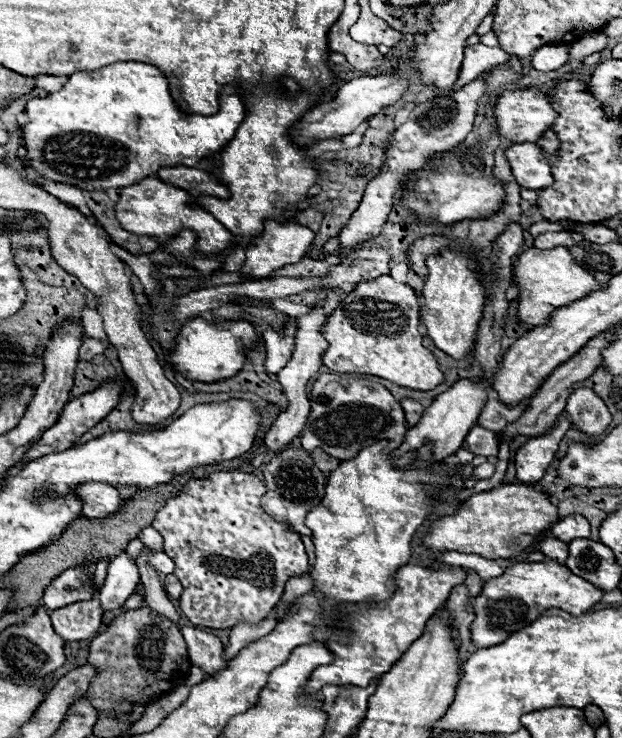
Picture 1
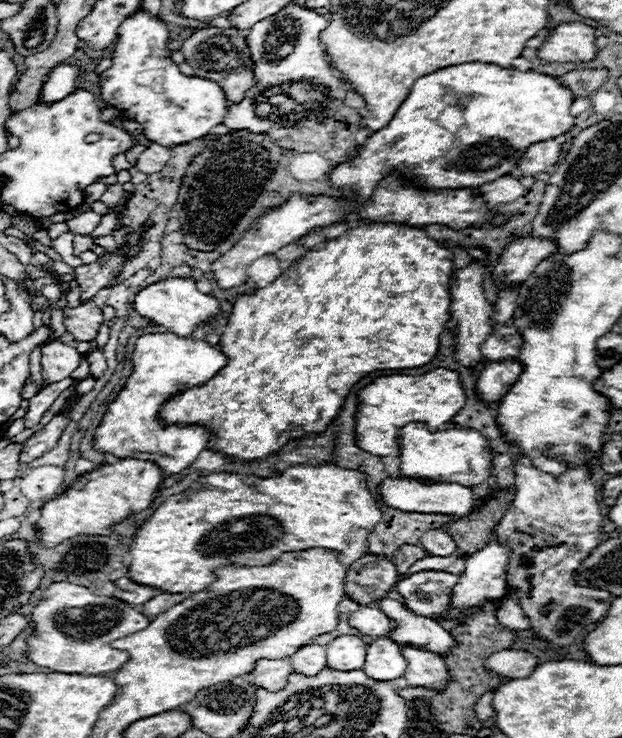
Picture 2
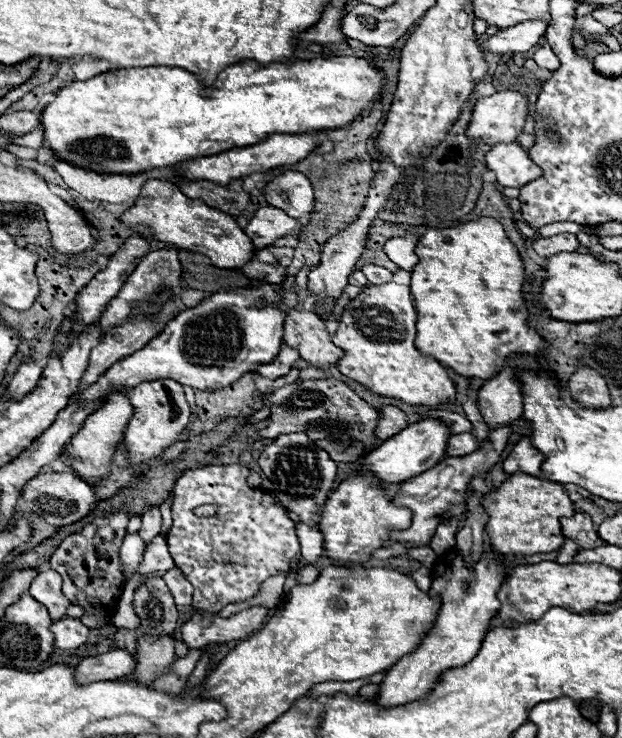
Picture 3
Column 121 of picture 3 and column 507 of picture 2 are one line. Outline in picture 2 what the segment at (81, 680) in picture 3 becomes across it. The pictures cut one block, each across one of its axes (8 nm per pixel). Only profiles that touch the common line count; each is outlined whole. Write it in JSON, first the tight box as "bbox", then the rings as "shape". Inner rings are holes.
{"bbox":[486,650,536,678],"shape":[[[502,650],[486,658],[486,668],[502,678],[526,678],[536,666],[536,656],[522,650]]]}

